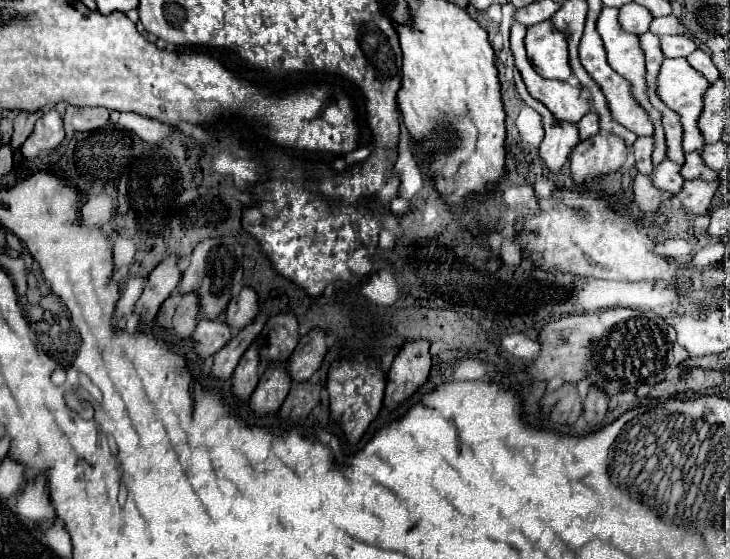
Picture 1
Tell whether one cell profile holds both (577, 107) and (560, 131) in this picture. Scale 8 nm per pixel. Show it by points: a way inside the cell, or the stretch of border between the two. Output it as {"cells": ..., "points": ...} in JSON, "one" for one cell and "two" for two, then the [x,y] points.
{"cells":"two","points":[[515,67],[520,71],[522,80],[532,98],[539,100],[544,106],[547,106],[556,120],[577,125]]}

